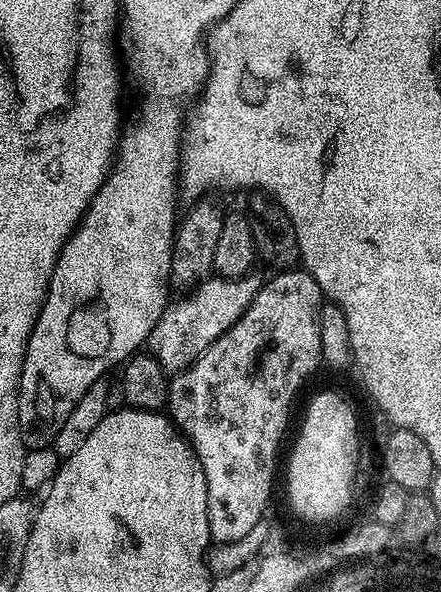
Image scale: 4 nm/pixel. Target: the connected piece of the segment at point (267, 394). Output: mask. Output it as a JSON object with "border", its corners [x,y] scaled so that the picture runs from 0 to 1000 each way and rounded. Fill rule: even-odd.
{"border":[[[694,454],[635,456],[590,483],[560,527],[508,566],[385,642],[376,693],[433,750],[465,799],[474,894],[490,919],[549,919],[551,909],[596,877],[624,816],[624,774],[660,701],[660,679],[678,652],[728,613],[723,527],[735,505],[719,475]]]}

